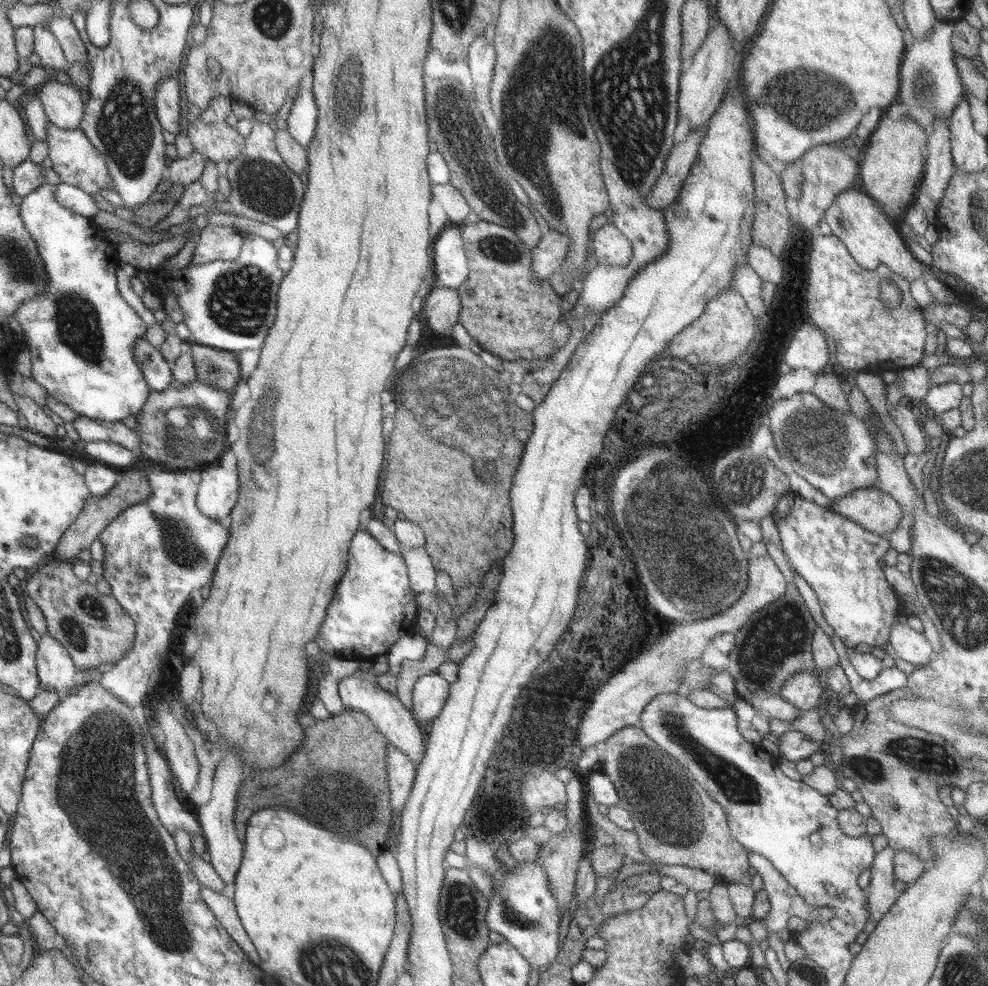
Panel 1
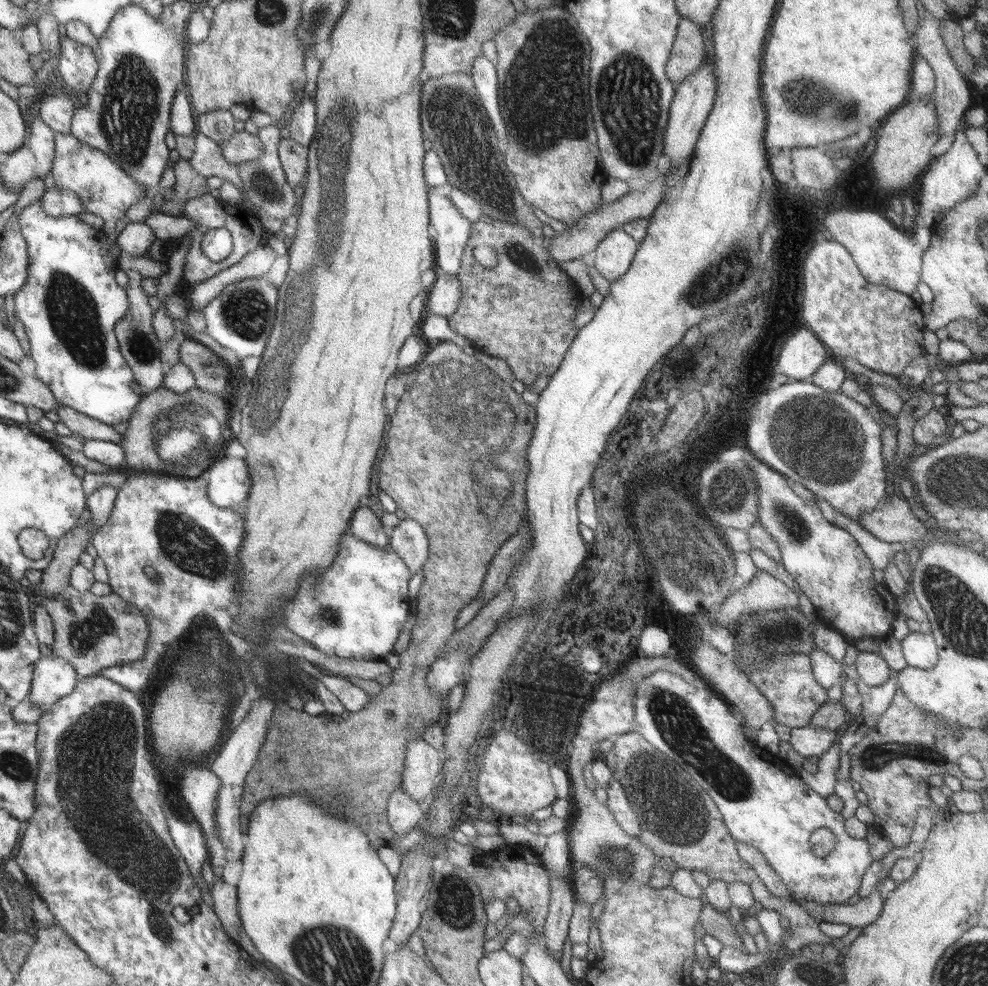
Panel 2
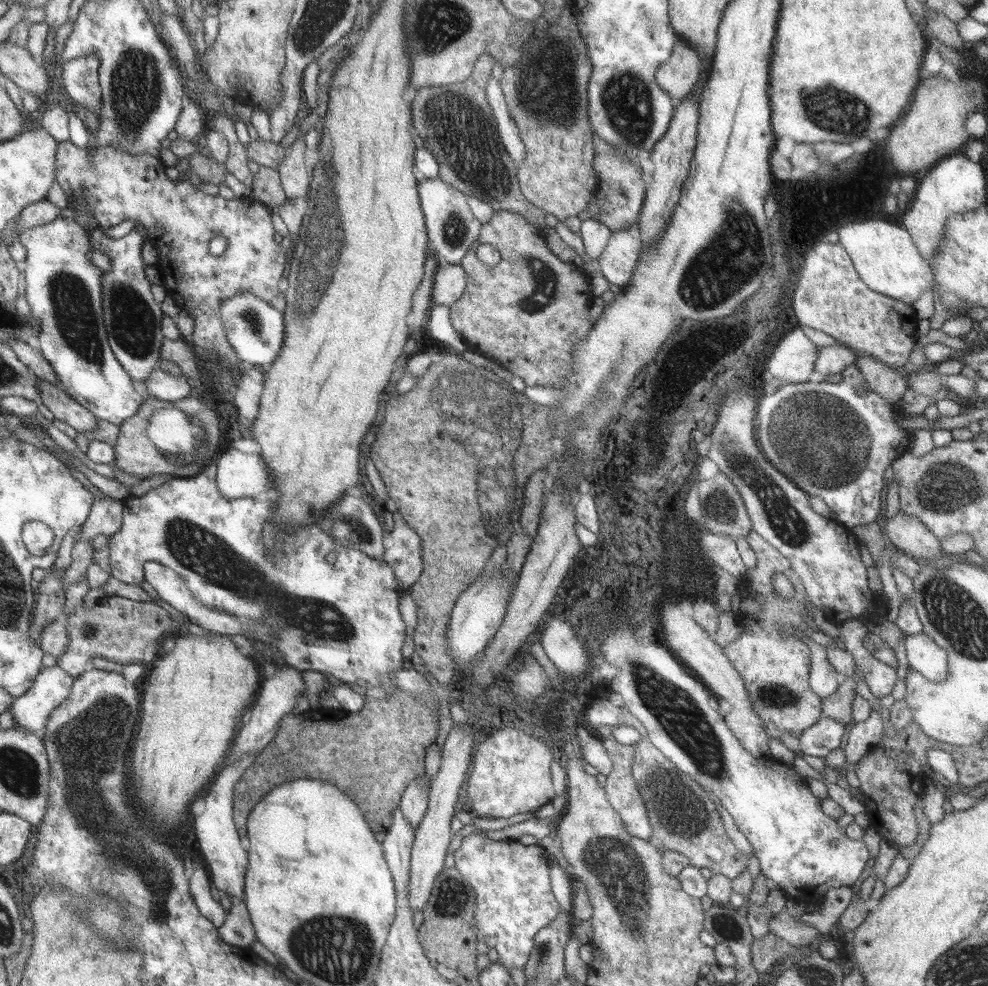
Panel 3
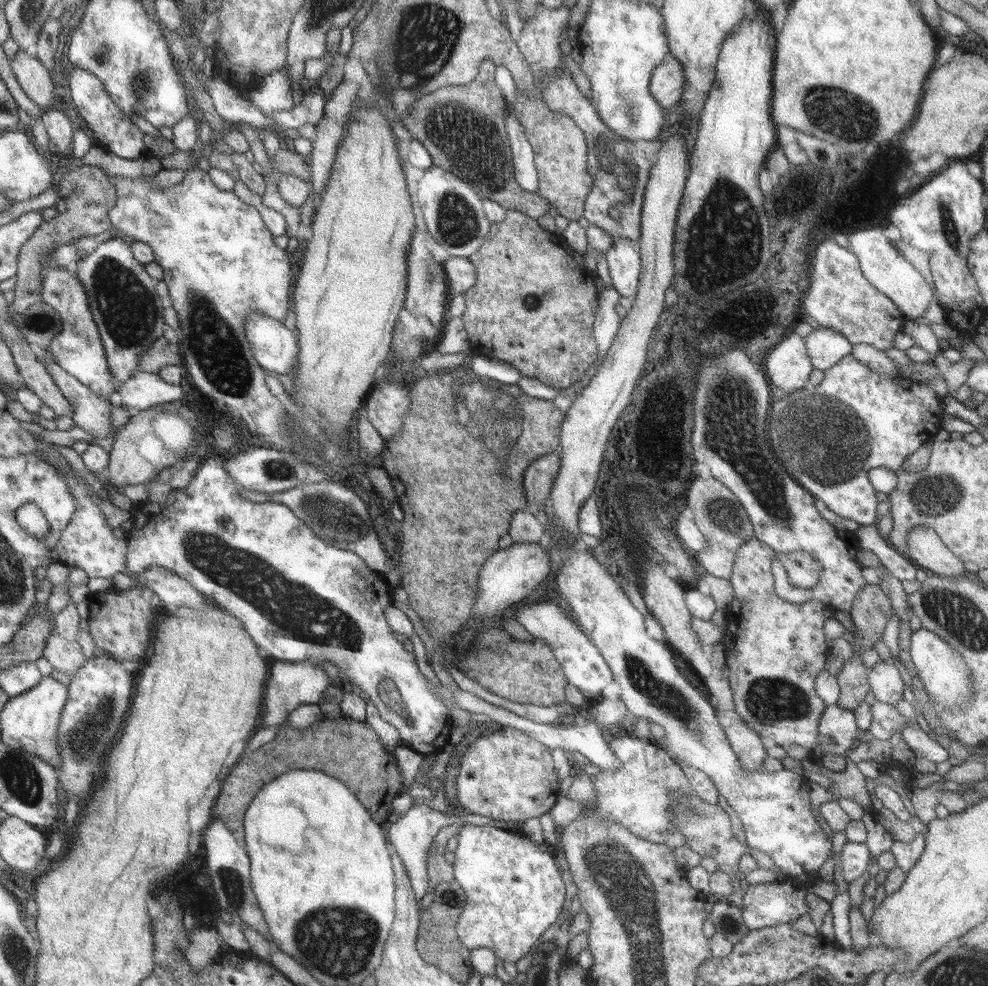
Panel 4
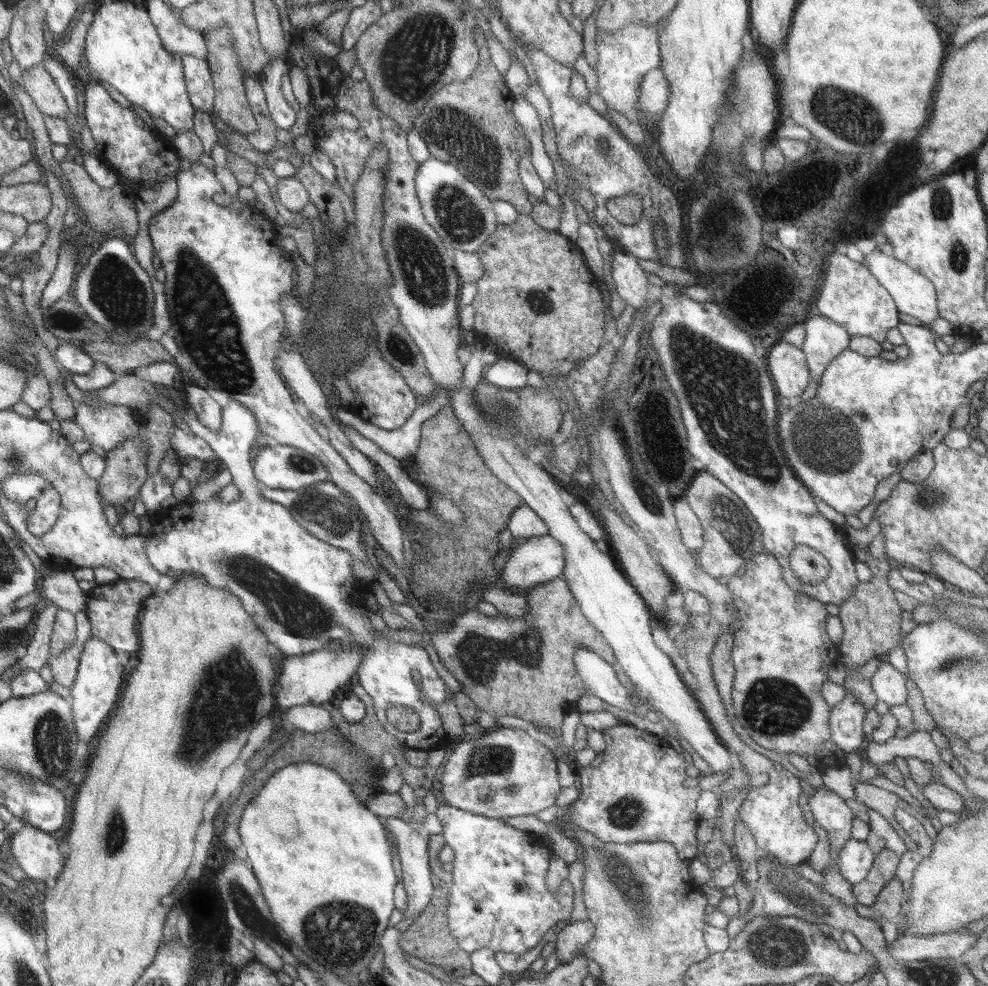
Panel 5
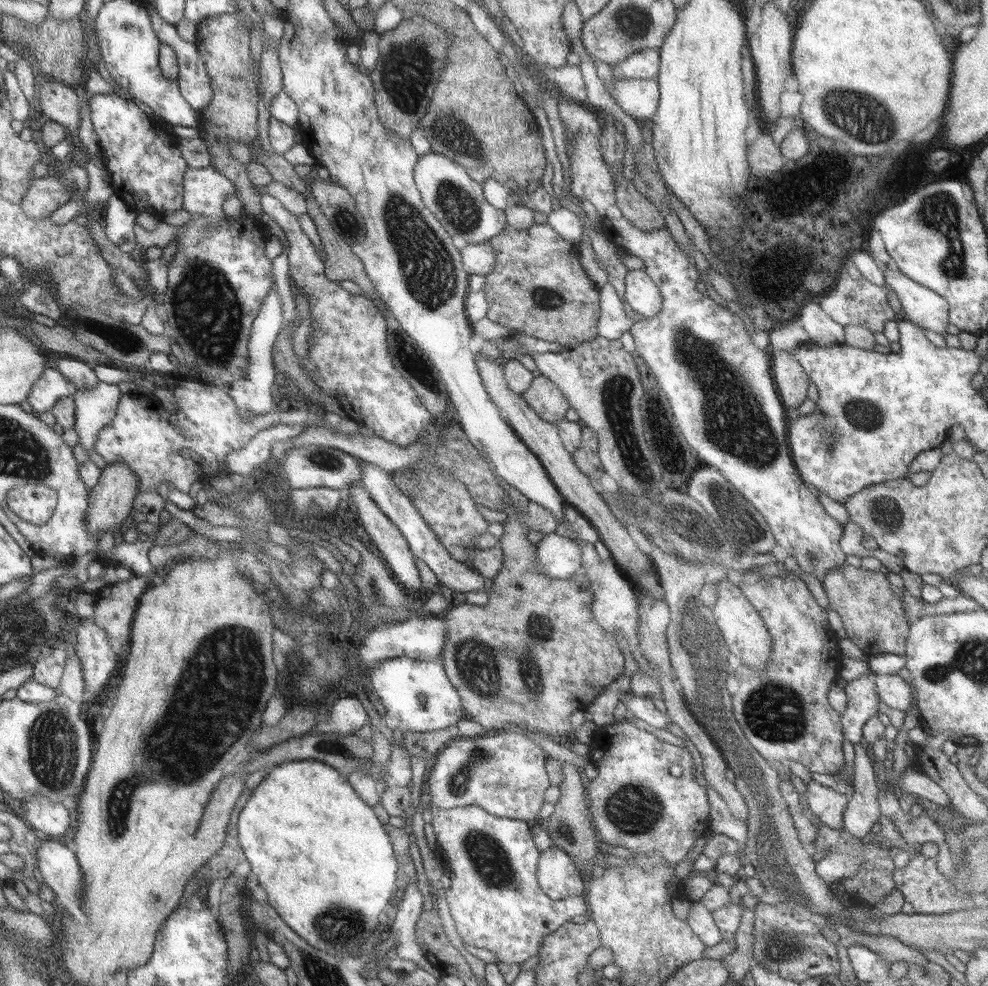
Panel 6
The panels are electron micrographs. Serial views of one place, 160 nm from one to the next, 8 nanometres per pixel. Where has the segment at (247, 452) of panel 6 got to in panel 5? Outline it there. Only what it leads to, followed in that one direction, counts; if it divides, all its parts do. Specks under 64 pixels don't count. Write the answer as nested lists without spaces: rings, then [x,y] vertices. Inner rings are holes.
[[[174,427],[171,433],[171,448],[174,449],[179,458],[180,465],[187,460],[197,458],[202,462],[219,462],[221,468],[224,464],[218,460],[214,450],[200,439],[195,433],[186,434],[182,428]]]

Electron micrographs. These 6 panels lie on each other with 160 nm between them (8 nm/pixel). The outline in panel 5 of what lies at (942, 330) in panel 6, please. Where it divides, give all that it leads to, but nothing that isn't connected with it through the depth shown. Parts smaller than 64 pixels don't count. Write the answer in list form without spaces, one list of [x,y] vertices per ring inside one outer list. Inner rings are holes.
[[[878,247],[872,255],[865,257],[865,265],[878,279],[878,282],[890,293],[900,313],[920,320],[924,327],[931,327],[934,320],[939,317],[938,301],[936,301],[934,285],[925,276],[912,270],[907,264],[886,255]]]

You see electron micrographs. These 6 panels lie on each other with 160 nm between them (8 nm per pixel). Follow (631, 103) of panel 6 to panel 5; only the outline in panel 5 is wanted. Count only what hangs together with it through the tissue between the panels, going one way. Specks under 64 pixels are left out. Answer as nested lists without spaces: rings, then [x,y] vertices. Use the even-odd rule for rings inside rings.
[[[661,67],[648,71],[639,86],[638,109],[646,114],[660,114],[668,107],[671,88]]]

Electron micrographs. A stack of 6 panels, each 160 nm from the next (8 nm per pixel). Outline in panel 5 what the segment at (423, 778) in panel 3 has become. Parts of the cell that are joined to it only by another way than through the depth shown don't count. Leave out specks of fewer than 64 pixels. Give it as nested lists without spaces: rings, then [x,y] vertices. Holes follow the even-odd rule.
[[[436,813],[426,816],[423,822],[417,822],[416,820],[409,820],[408,823],[400,820],[398,817],[388,818],[385,823],[388,822],[389,830],[395,836],[397,844],[397,856],[400,860],[400,871],[402,882],[407,892],[407,904],[406,909],[403,910],[404,919],[418,918],[418,915],[423,913],[429,906],[432,893],[435,889],[435,884],[432,882],[432,871],[429,858],[429,836],[432,834],[442,834],[442,823],[438,819]]]

